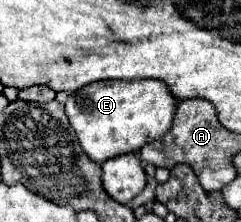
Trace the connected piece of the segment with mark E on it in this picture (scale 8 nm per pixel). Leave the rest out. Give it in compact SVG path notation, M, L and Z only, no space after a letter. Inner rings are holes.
M104 80L70 94L66 116L86 156L102 164L108 158L138 152L144 144L164 136L172 126L174 102L174 96L160 80Z

